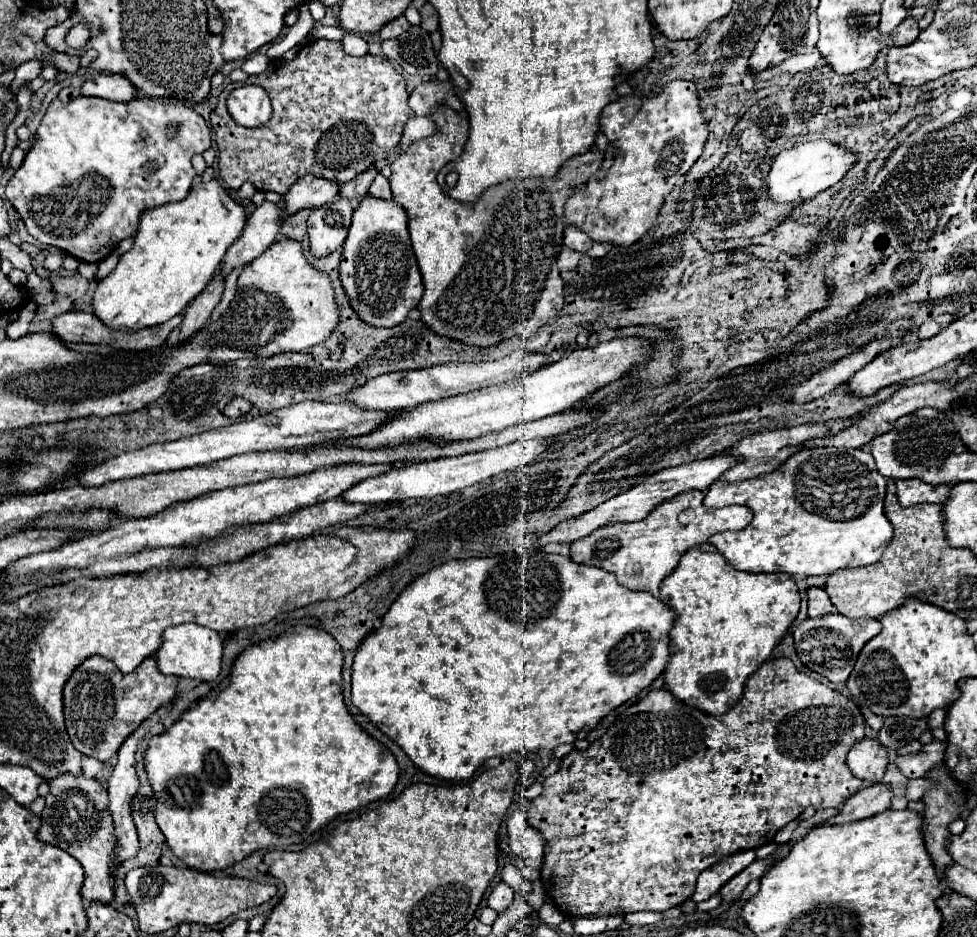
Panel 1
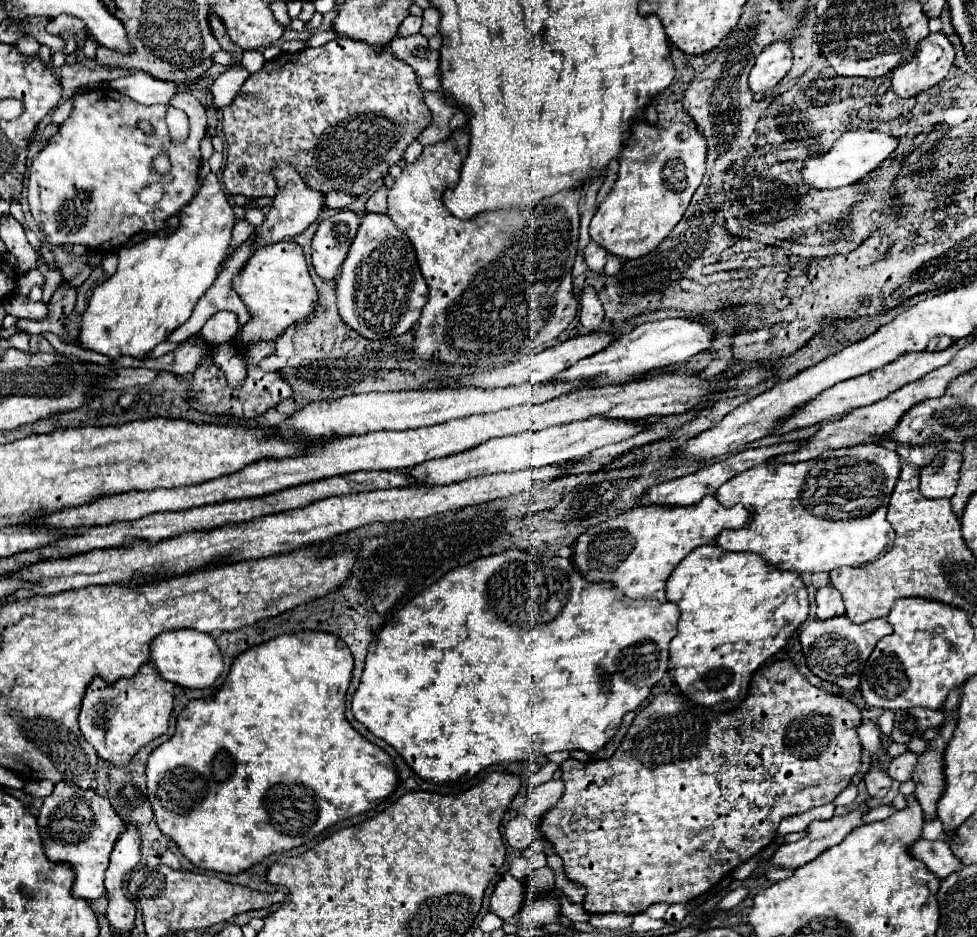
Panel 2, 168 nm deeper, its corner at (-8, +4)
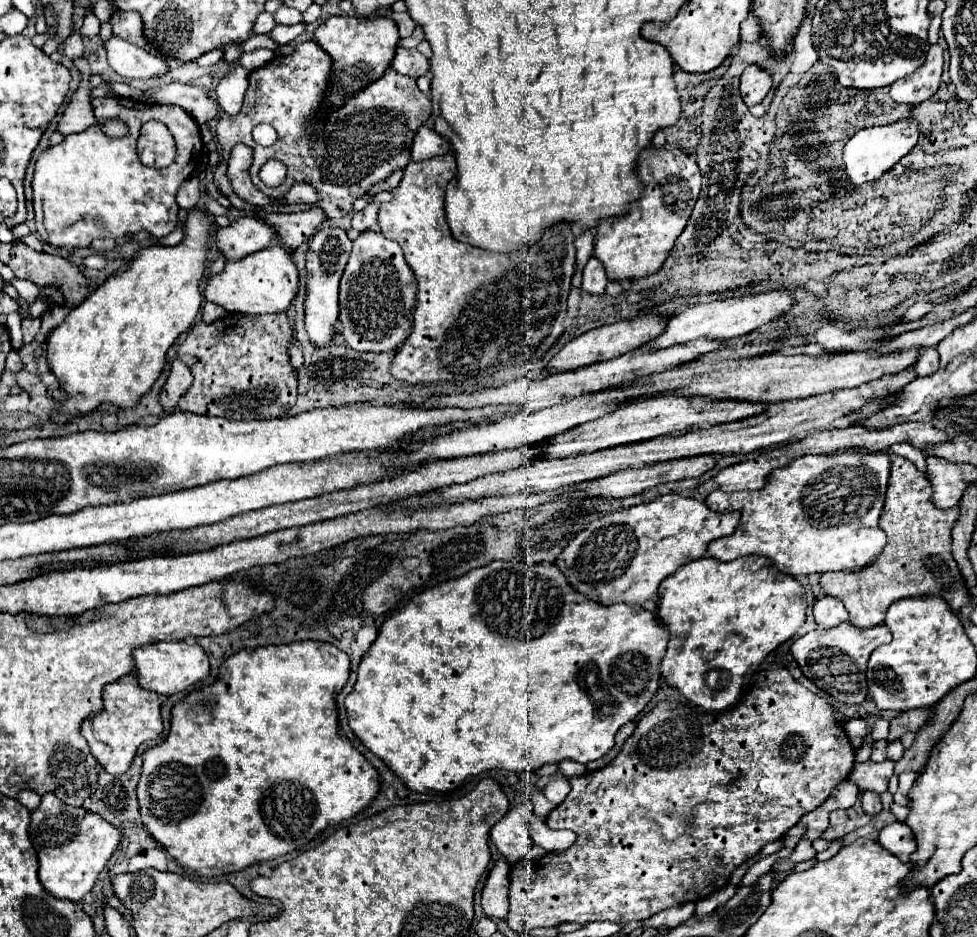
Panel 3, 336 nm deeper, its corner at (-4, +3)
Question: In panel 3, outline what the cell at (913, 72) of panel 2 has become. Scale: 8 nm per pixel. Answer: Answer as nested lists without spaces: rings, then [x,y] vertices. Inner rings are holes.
[[[938,43],[930,45],[922,67],[918,67],[910,77],[902,77],[902,81],[894,81],[894,85],[890,85],[890,97],[896,103],[906,105],[918,105],[930,99],[940,85],[942,69],[944,69],[942,47]]]

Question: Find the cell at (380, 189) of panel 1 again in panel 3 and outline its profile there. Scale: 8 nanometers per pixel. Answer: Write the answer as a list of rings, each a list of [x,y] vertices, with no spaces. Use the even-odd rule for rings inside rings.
[[[370,203],[368,207],[364,207],[362,211],[354,213],[352,217],[352,227],[358,231],[366,231],[366,229],[378,229],[378,205]]]

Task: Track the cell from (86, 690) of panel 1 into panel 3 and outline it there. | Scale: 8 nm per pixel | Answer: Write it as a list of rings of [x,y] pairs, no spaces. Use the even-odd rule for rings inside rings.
[[[134,673],[118,679],[104,687],[104,709],[90,719],[84,719],[80,733],[90,745],[96,761],[110,773],[122,775],[130,769],[130,761],[134,759],[138,747],[144,741],[158,739],[162,733],[162,715],[160,715],[160,697],[158,693],[150,693],[134,681]]]

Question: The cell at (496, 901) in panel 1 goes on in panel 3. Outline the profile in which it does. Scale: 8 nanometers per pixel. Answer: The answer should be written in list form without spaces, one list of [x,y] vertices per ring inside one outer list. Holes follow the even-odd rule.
[[[496,861],[482,891],[482,909],[488,917],[506,919],[508,887],[510,887],[510,865],[506,861]]]

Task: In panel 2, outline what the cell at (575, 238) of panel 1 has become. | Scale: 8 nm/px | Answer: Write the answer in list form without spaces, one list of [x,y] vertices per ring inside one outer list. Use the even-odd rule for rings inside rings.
[[[590,242],[588,248],[586,248],[586,252],[584,252],[584,260],[588,264],[588,270],[592,270],[596,274],[602,274],[604,266],[606,266],[606,256],[608,254],[606,254],[606,250],[602,246]]]

